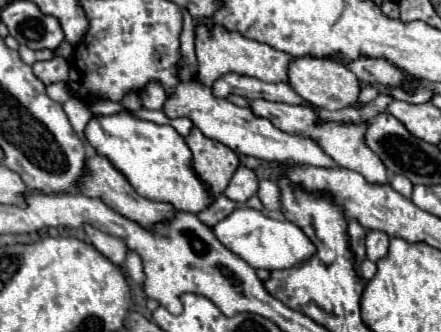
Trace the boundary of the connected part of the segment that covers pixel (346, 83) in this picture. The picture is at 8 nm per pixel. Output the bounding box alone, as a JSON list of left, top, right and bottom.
[290,58,360,110]

